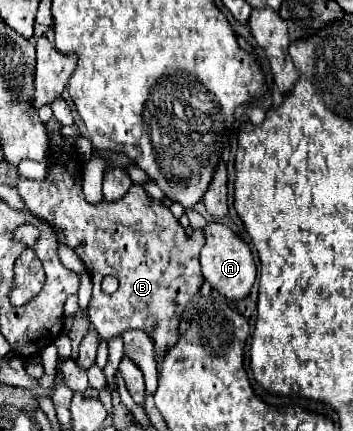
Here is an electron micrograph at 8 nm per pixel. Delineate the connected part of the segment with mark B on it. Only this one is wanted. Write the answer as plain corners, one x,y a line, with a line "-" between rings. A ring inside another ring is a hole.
55,162
45,180
19,178
17,190
27,208
61,226
67,244
79,254
93,280
92,298
87,316
99,335
108,341
124,330
145,330
155,344
155,358
161,358
179,340
179,320
193,294
201,290
203,276
199,252
205,244
205,232
185,234
169,208
151,200
143,186
131,186
117,202
89,204
81,192
81,166
77,162
-
105,276
119,280
119,290
107,296
101,284

